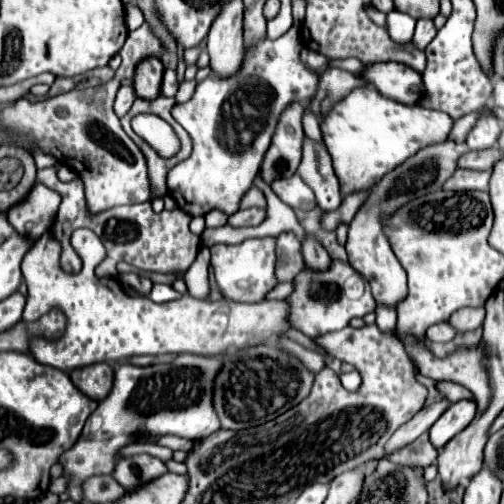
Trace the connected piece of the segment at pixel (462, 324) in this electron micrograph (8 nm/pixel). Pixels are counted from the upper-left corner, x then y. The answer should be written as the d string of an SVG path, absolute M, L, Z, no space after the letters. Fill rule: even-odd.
M461 308L451 316L449 324L453 324L459 332L467 332L479 328L483 320L485 320L485 308Z

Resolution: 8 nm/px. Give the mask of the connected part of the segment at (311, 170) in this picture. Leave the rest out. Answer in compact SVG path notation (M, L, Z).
M305 138L303 160L297 174L303 176L303 180L307 180L307 184L313 188L315 196L319 198L321 210L335 210L341 206L343 198L339 190L339 180L331 166L331 156L323 146Z

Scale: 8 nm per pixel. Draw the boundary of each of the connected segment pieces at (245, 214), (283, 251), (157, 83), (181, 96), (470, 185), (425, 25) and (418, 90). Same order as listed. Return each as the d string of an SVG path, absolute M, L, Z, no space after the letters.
M247 208L247 210L237 210L235 214L229 216L231 226L257 226L265 220L267 210L265 208Z
M291 232L277 236L277 256L279 256L277 260L279 282L293 280L305 266L305 260L301 254L301 242Z
M159 58L143 60L143 64L139 64L139 68L135 70L135 78L133 78L137 96L143 100L155 100L161 94L163 72L165 68Z
M195 80L193 82L183 82L181 86L179 86L179 92L177 92L177 96L175 96L175 100L181 104L181 102L187 102L187 100L191 100L191 96L193 96L193 92L195 92Z
M457 168L455 176L447 180L445 190L487 190L489 186L489 172L479 172L479 170L463 170Z
M419 18L417 26L415 26L415 36L413 36L413 44L417 48L427 48L427 44L435 38L437 28L433 24L431 18Z
M399 62L371 64L365 72L361 72L361 76L371 76L371 84L375 84L379 92L401 104L415 106L423 100L425 92L423 78L419 72L405 64Z

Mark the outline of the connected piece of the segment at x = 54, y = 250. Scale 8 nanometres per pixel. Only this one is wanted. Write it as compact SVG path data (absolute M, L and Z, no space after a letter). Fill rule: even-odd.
M75 230L71 244L83 260L83 268L77 274L61 268L61 244L49 232L45 232L29 248L21 262L23 278L29 288L23 322L35 322L53 308L61 310L67 318L67 328L57 340L35 336L29 342L29 352L39 364L71 372L97 362L119 362L139 354L157 356L189 352L201 356L223 356L267 344L273 336L279 336L291 328L291 306L287 300L241 304L233 300L209 302L193 296L181 296L179 300L155 304L149 298L133 298L123 290L119 280L95 276L93 268L99 264L99 260L103 260L105 248L91 230Z

